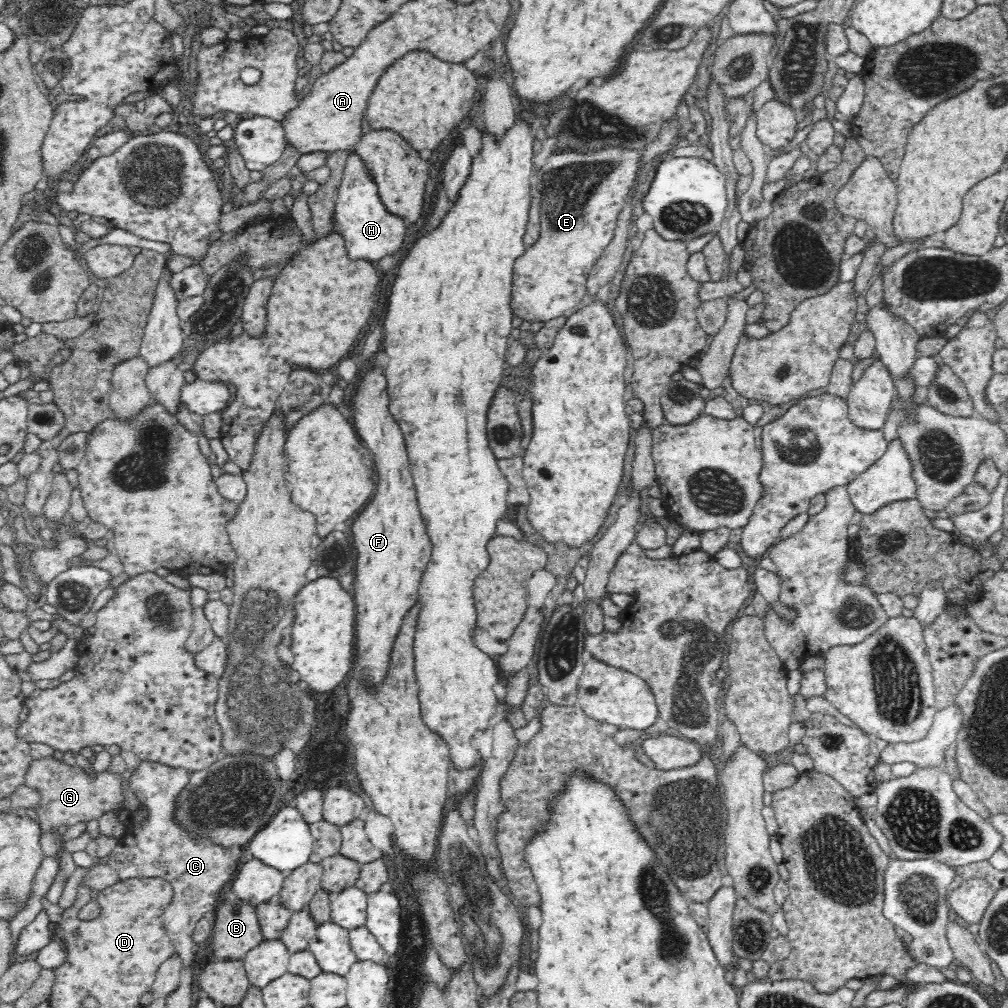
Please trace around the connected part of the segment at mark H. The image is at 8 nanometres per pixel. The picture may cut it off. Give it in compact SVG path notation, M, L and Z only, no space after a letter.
M356 153L350 155L346 162L344 176L337 190L334 210L334 232L344 238L350 260L378 262L402 250L406 238L406 224L400 218L388 213L388 209L378 196L377 186L369 178L364 163Z

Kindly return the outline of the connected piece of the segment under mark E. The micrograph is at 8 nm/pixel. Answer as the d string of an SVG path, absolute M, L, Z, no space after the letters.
M621 146L592 151L568 148L546 160L536 174L536 188L542 194L538 200L540 240L514 264L512 311L516 316L546 323L585 303L587 278L614 238L640 164L641 150Z

